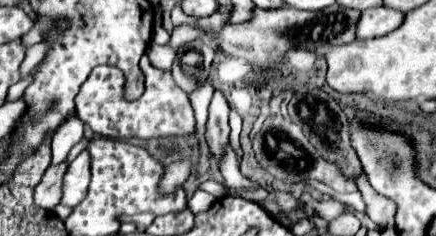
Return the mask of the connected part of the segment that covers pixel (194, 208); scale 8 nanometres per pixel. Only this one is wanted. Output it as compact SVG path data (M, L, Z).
M197 190L197 192L193 194L193 198L189 200L189 210L191 210L193 214L199 214L199 212L207 210L213 202L215 202L215 196L211 196L211 194L207 194L207 192Z

